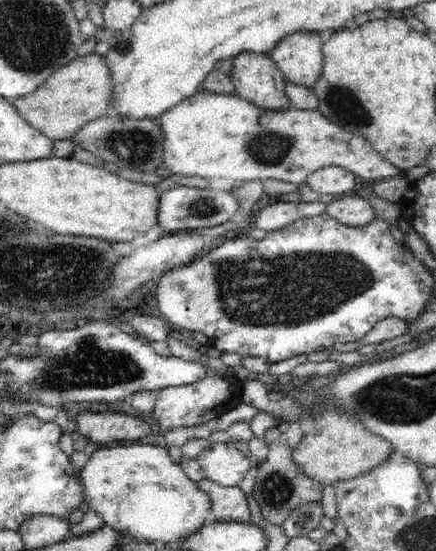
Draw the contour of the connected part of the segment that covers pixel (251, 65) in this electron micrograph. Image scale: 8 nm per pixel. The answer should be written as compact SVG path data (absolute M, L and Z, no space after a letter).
M240 53L232 59L230 81L235 93L263 110L288 110L286 77L268 54Z

